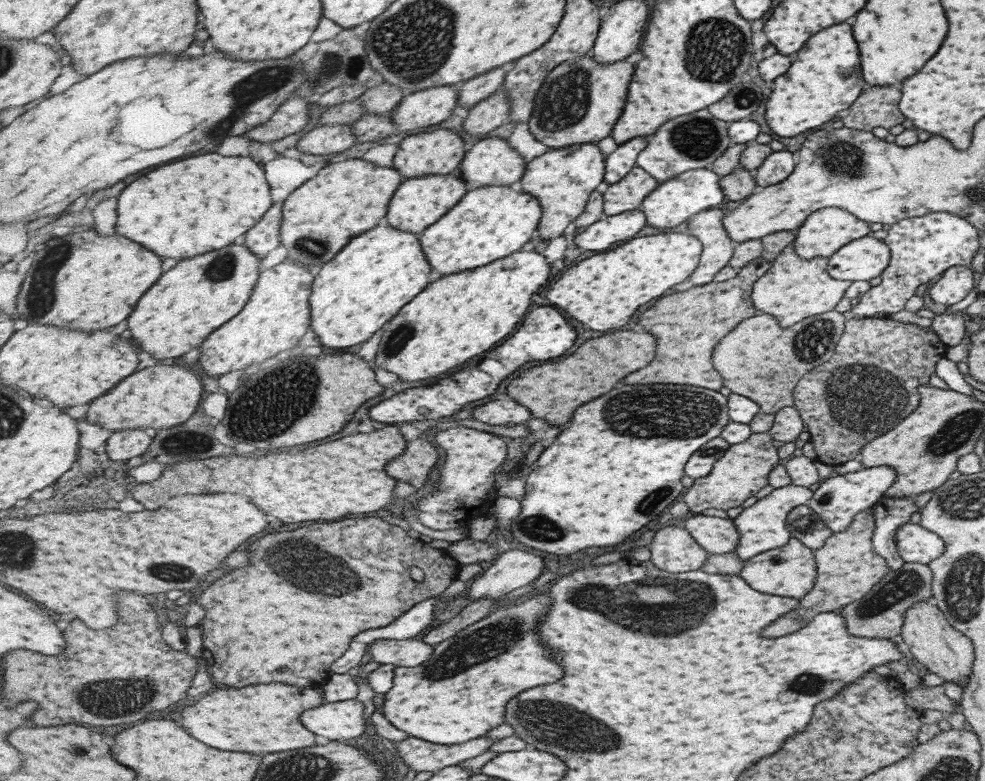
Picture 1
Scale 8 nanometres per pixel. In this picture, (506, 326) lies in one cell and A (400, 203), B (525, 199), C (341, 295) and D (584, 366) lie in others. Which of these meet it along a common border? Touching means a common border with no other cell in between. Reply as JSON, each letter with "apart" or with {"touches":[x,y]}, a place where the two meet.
{"A":"apart","B":{"touches":[479,266]},"C":{"touches":[408,303]},"D":"apart"}

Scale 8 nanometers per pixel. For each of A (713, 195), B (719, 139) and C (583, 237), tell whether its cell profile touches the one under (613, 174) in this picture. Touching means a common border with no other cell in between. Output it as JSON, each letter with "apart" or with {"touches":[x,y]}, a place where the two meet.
{"A":"apart","B":{"touches":[642,150]},"C":"apart"}

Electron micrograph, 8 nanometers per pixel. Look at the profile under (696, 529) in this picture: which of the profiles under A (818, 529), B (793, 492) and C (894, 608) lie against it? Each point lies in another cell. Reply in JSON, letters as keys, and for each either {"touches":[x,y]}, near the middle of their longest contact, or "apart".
{"A":"apart","B":{"touches":[736,532]},"C":"apart"}

